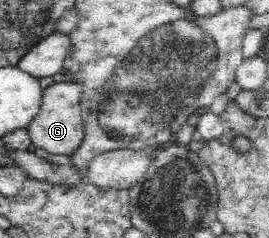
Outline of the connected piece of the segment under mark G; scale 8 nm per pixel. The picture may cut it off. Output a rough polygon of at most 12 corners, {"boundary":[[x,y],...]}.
{"boundary":[[81,84],[44,88],[31,144],[70,155],[84,136]]}

